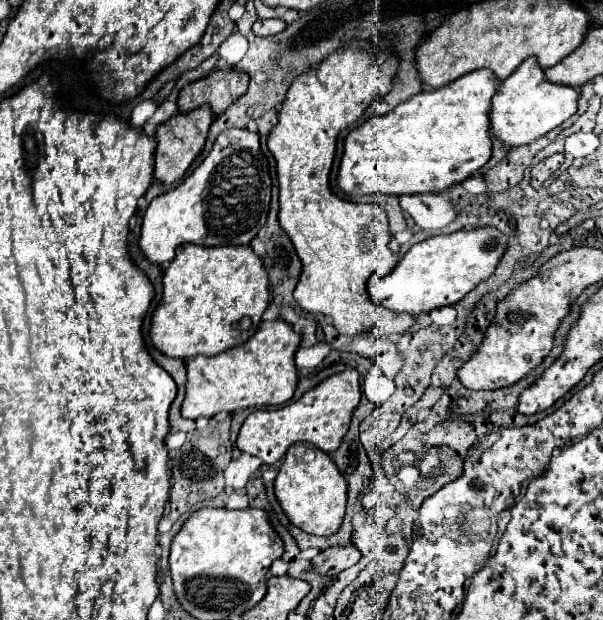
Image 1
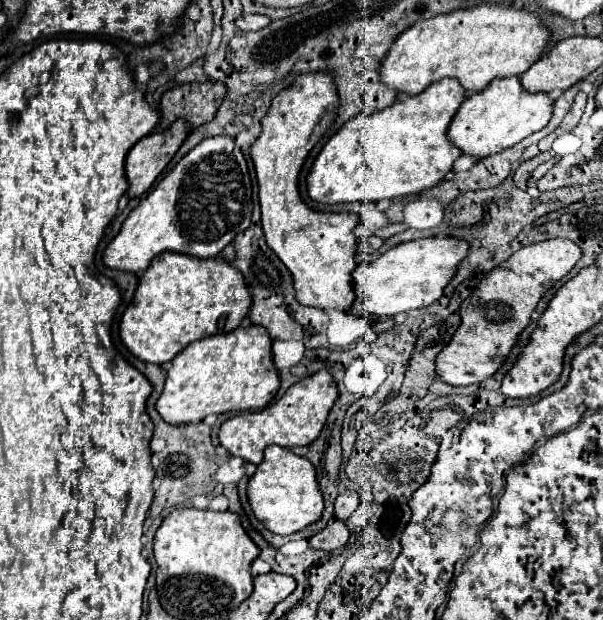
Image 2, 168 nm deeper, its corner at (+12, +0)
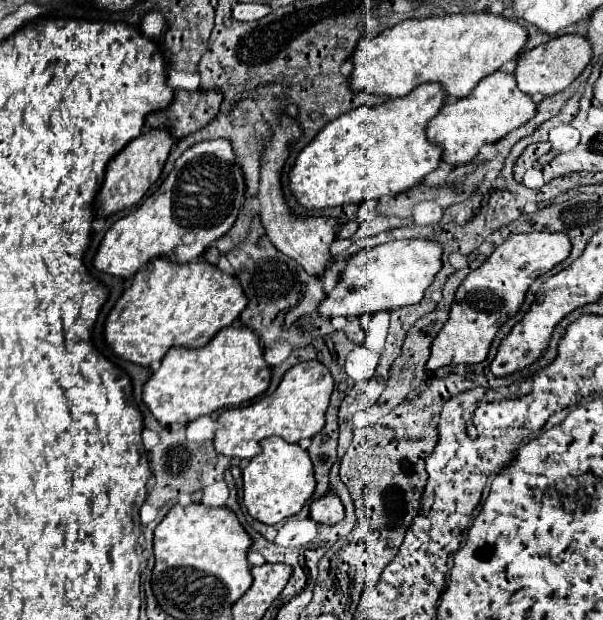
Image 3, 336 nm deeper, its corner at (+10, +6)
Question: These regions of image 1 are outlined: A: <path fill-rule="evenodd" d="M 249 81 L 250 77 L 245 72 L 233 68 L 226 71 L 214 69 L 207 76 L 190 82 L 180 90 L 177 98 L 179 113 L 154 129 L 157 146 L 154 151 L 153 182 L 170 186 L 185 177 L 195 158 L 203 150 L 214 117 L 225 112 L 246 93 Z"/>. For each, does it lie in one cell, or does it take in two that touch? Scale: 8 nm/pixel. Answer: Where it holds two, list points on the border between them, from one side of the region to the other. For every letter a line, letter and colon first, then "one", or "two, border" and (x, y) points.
A: two, border (179, 113), (206, 104), (215, 115)

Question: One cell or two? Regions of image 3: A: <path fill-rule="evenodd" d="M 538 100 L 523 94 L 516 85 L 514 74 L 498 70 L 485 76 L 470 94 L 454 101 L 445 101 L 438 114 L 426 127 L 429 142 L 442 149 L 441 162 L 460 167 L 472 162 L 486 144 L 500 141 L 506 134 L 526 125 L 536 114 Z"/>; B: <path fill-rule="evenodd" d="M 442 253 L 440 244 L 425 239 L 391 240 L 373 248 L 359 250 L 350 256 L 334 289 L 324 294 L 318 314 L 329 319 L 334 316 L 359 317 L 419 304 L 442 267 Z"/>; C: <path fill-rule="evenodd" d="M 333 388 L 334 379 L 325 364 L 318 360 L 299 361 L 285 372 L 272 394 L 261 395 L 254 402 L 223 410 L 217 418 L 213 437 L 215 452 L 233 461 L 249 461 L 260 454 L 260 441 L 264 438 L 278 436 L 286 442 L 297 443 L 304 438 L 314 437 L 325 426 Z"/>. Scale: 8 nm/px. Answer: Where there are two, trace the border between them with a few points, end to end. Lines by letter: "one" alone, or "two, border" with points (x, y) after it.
A: one
B: one
C: one

